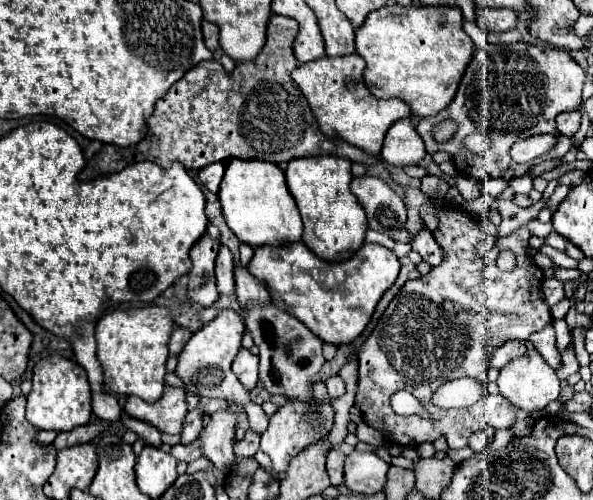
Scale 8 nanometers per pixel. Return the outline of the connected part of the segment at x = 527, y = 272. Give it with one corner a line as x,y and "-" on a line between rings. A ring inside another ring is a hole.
446,205
436,211
436,217
438,217
438,229
432,235
442,249
442,255
444,255
442,263
438,267
432,267
428,275
422,275
416,281
406,281
406,285
388,305
386,313
380,317
372,335
364,341
360,349
360,357
358,357
360,369
358,369
358,391
356,391
354,405
362,411
364,421
376,431
380,431
384,439
388,439
390,443
396,443
402,447
418,447
420,443
432,443
438,437
446,437
450,449
462,449
462,447
468,447
468,437
486,425
484,413
482,413
484,403
478,401
476,405
468,409
440,409
432,403
432,395
446,381
452,381
458,377
474,377
480,383
486,383
488,381
486,357
508,339
526,341
534,331
542,331
544,327
552,323
552,313
542,293
544,273
526,253
528,239
532,237
530,229
520,227
518,231
506,237
494,233
496,237
494,249
490,251
490,255
486,255
486,259
480,259
476,255
476,245
482,237
482,229
480,229
480,223
472,215
468,215
466,211
458,207
-
502,249
510,249
516,253
518,265
514,273
504,273
496,267
496,257
-
400,389
406,389
416,399
420,399
430,417
428,419
416,417
416,415
398,417
390,407
390,397

